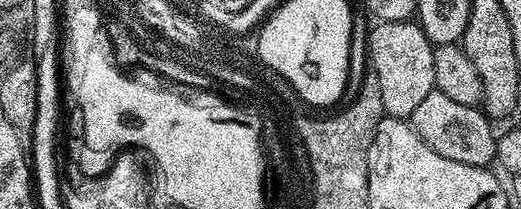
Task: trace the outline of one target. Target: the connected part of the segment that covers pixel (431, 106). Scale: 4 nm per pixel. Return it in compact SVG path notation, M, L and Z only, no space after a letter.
M436 89L428 93L426 99L415 108L409 123L432 151L447 160L488 167L496 157L496 137L491 130L492 123L488 115L480 107L456 103Z

